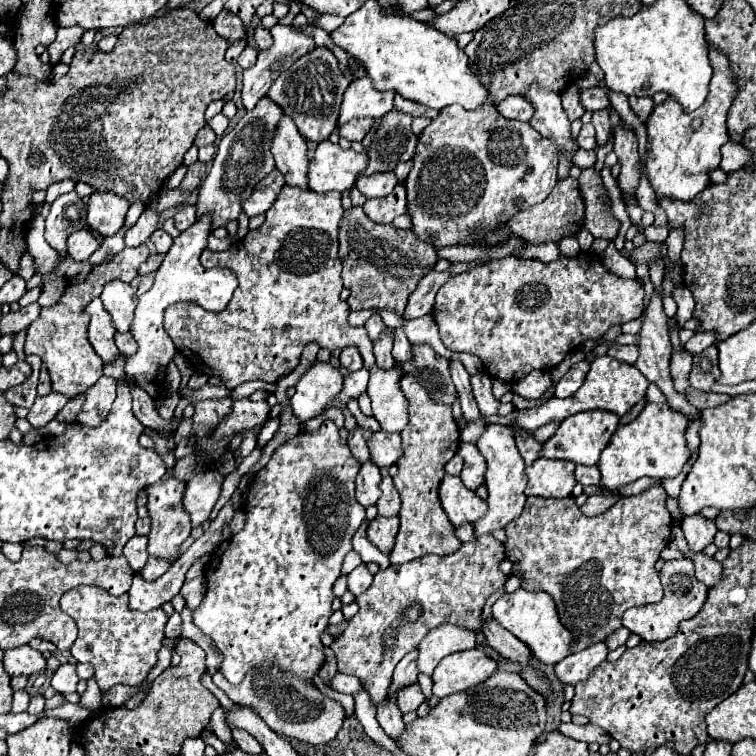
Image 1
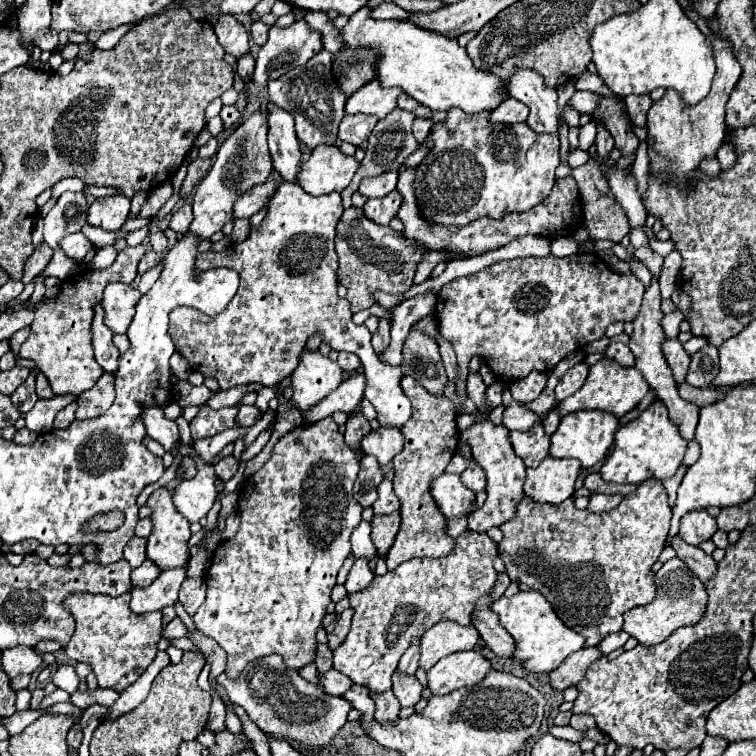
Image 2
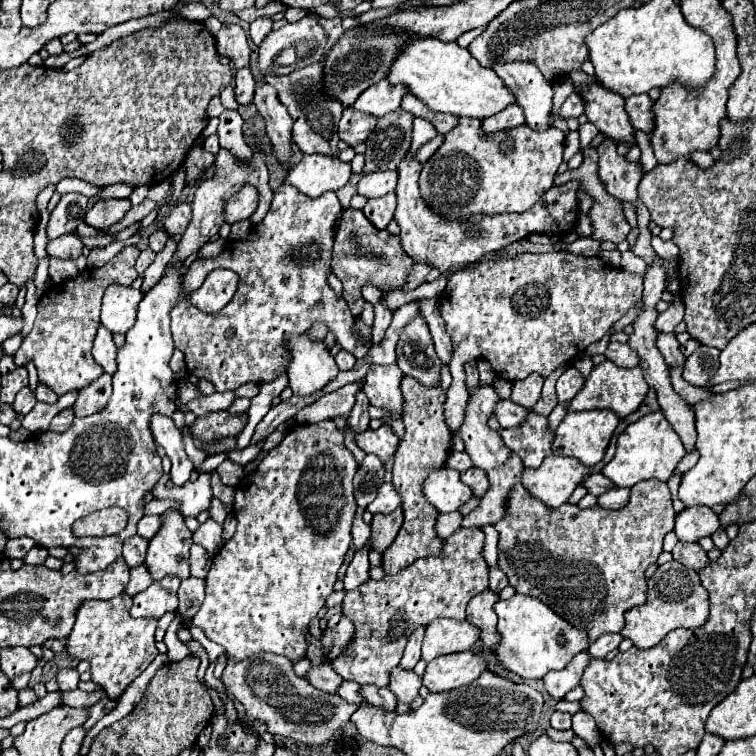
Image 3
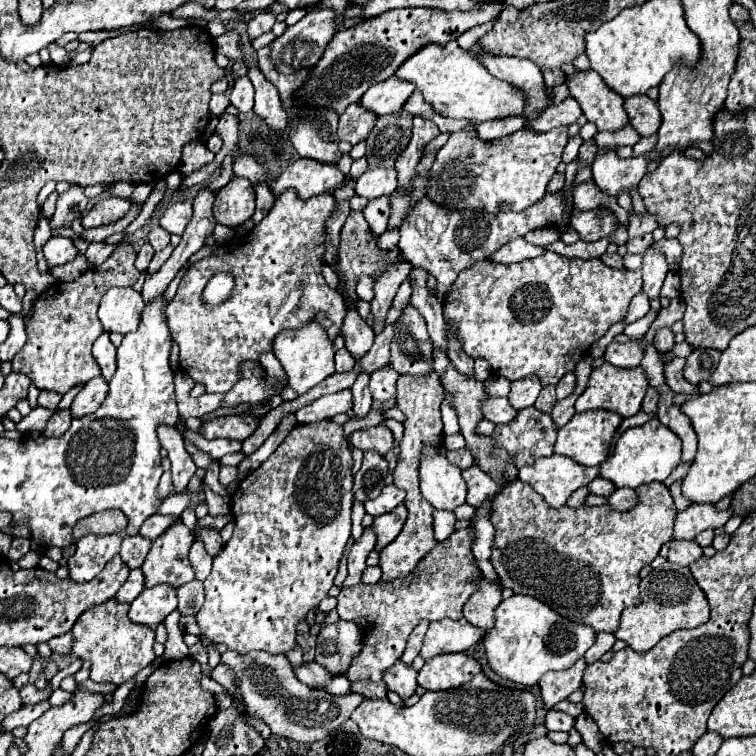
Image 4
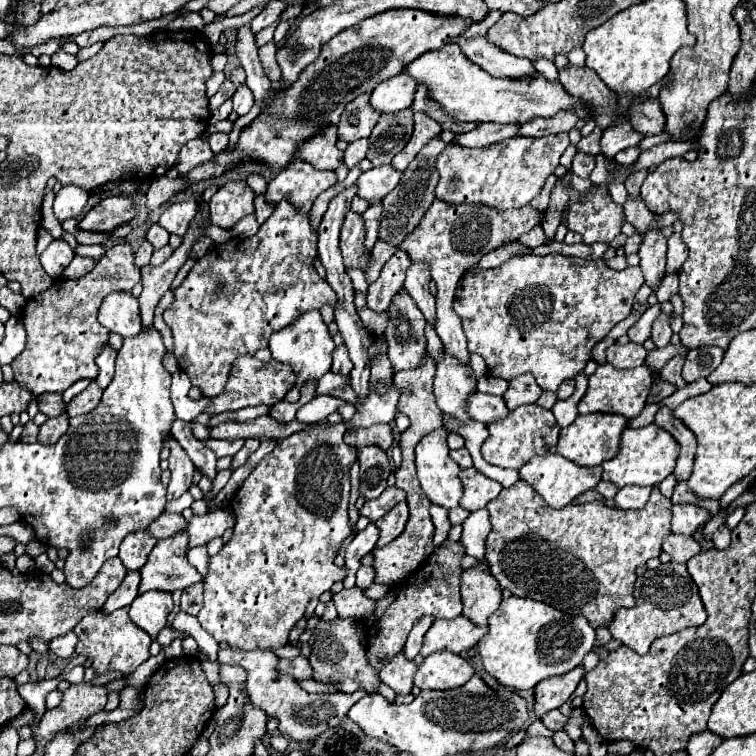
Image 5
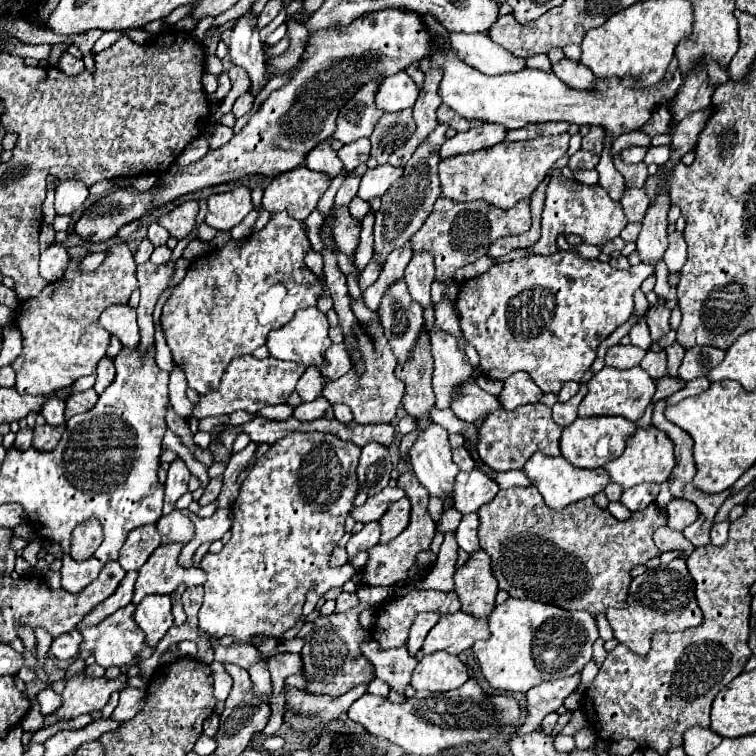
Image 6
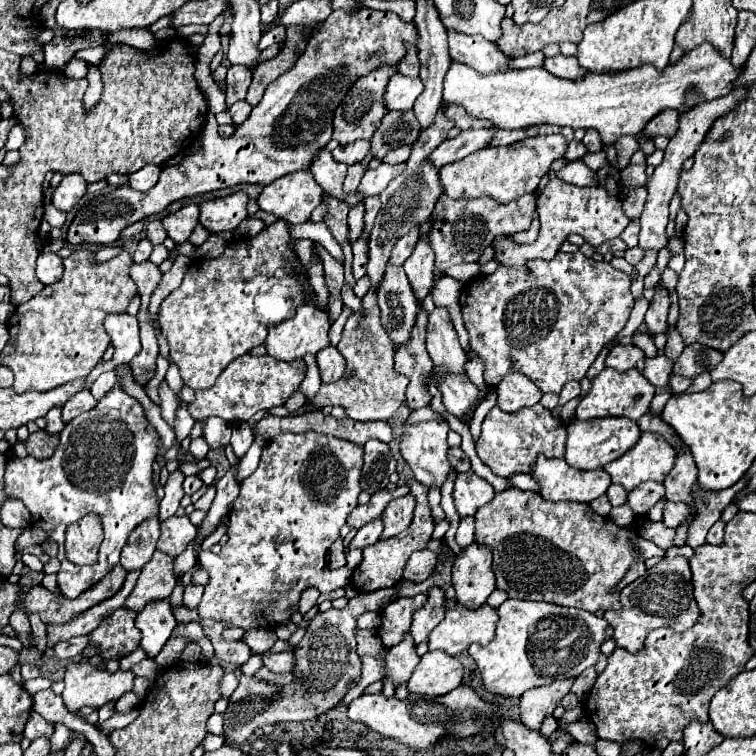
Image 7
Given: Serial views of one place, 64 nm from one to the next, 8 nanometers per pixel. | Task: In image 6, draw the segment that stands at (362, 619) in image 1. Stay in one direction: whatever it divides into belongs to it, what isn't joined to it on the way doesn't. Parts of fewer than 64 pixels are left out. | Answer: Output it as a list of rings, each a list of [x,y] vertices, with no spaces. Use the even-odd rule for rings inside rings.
[[[412,590],[406,596],[388,600],[388,604],[378,610],[378,622],[370,628],[370,636],[382,646],[382,648],[396,648],[406,644],[408,640],[408,630],[412,626],[412,620],[420,612],[438,612],[438,614],[452,614],[460,610],[460,602],[456,592],[438,592],[438,590]],[[342,592],[338,598],[336,598],[336,610],[338,612],[346,612],[348,608],[356,606],[356,594],[348,594],[348,592]]]

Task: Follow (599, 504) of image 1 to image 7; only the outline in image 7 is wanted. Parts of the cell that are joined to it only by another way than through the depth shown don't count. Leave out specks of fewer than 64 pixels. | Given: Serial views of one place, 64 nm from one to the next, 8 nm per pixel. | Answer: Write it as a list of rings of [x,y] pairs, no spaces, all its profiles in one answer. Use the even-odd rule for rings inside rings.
[[[644,482],[628,494],[628,506],[636,514],[646,514],[662,498],[664,498],[664,484],[662,482]]]

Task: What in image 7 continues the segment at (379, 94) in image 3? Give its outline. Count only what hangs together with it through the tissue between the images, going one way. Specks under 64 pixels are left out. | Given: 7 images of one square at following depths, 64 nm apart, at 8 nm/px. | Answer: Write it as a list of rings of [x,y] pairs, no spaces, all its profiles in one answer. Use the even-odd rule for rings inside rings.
[[[396,74],[392,76],[392,80],[388,82],[386,94],[384,94],[384,102],[388,106],[388,110],[410,110],[416,102],[416,98],[422,94],[424,84],[420,78],[410,78],[404,74]]]

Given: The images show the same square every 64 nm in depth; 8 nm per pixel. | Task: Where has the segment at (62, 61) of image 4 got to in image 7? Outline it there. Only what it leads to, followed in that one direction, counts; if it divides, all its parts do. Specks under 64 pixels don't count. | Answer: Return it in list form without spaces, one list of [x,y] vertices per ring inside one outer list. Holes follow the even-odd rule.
[[[72,60],[72,64],[68,64],[68,68],[64,68],[64,74],[68,78],[86,78],[88,74],[88,62],[86,60]]]

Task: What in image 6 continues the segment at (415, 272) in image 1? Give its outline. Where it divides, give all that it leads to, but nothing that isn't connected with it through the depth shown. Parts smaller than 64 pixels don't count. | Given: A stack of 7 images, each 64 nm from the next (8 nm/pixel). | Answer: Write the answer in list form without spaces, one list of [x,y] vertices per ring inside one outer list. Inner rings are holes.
[[[342,206],[334,212],[334,218],[332,218],[330,226],[332,226],[332,234],[336,238],[336,246],[348,258],[352,258],[354,250],[356,250],[356,244],[358,244],[358,236],[360,236],[360,224],[350,216],[348,208]]]

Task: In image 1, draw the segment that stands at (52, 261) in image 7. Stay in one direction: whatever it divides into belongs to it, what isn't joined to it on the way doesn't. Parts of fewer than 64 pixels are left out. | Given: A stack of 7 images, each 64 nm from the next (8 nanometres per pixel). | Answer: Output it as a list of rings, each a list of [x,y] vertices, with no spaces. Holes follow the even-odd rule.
[[[82,228],[82,230],[78,230],[78,232],[68,236],[66,246],[68,246],[68,256],[72,260],[80,262],[80,260],[88,260],[90,258],[90,254],[98,248],[98,242],[86,228]]]

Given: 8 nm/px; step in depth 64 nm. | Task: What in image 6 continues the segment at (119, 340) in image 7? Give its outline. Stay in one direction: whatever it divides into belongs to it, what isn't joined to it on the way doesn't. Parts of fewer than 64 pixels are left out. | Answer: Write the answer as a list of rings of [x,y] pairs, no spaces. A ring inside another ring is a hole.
[[[128,304],[124,306],[112,306],[106,308],[100,316],[100,324],[120,340],[122,348],[134,350],[140,344],[138,324],[136,324],[136,310],[132,310]],[[96,373],[89,375],[89,376],[83,376],[79,378],[71,387],[71,394],[74,394],[76,392],[82,392],[85,391],[91,387],[94,386],[96,380]]]

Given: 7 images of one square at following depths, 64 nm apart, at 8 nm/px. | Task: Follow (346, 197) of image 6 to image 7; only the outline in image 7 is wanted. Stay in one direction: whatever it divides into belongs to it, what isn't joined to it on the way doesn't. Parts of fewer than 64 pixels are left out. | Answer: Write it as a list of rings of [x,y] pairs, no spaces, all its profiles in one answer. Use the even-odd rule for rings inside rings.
[[[352,164],[348,166],[348,176],[344,180],[344,188],[348,188],[348,192],[352,192],[352,188],[358,188],[362,176],[364,176],[364,166],[362,164]]]

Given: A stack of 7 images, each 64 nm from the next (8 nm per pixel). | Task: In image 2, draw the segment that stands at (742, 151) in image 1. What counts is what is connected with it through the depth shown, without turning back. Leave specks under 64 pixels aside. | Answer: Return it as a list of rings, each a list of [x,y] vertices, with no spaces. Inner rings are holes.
[[[722,144],[722,146],[718,148],[718,152],[716,152],[716,158],[718,158],[718,162],[720,162],[720,166],[722,166],[724,170],[732,168],[732,166],[736,164],[736,152],[734,152],[734,146]]]

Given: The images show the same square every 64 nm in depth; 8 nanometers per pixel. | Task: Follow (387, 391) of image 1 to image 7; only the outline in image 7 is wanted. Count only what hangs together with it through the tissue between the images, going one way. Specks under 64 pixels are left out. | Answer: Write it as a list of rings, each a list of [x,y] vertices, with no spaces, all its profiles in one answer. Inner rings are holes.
[[[278,220],[272,226],[264,228],[252,240],[234,240],[226,252],[216,260],[198,260],[190,264],[182,284],[162,302],[160,308],[160,328],[170,344],[170,358],[178,366],[180,376],[186,386],[192,390],[210,388],[220,372],[238,356],[248,354],[254,346],[266,340],[266,328],[280,324],[294,316],[296,306],[306,304],[308,296],[302,290],[302,280],[294,272],[294,266],[300,264],[296,254],[290,248],[288,222]]]

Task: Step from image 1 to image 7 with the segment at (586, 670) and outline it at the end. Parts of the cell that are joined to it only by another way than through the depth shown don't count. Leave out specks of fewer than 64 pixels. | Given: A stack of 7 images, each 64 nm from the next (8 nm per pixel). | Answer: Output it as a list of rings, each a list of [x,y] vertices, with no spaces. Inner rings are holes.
[[[558,680],[550,686],[540,686],[524,692],[520,698],[520,720],[526,728],[538,730],[546,716],[552,716],[554,708],[560,706],[562,698],[570,692],[574,680]]]

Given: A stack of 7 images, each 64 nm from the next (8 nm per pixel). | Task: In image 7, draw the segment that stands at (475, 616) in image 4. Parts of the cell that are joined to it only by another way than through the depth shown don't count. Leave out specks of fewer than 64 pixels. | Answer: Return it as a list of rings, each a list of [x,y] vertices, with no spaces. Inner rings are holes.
[[[470,544],[462,548],[452,566],[452,586],[456,600],[468,608],[486,604],[486,598],[496,588],[492,570],[492,552],[484,544]]]

